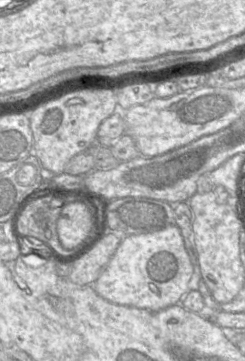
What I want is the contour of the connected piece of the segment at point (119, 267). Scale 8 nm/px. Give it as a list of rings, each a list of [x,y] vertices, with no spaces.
[[[170,225],[155,232],[124,237],[93,287],[113,304],[158,311],[179,303],[189,290],[192,274],[193,265],[180,229]]]

